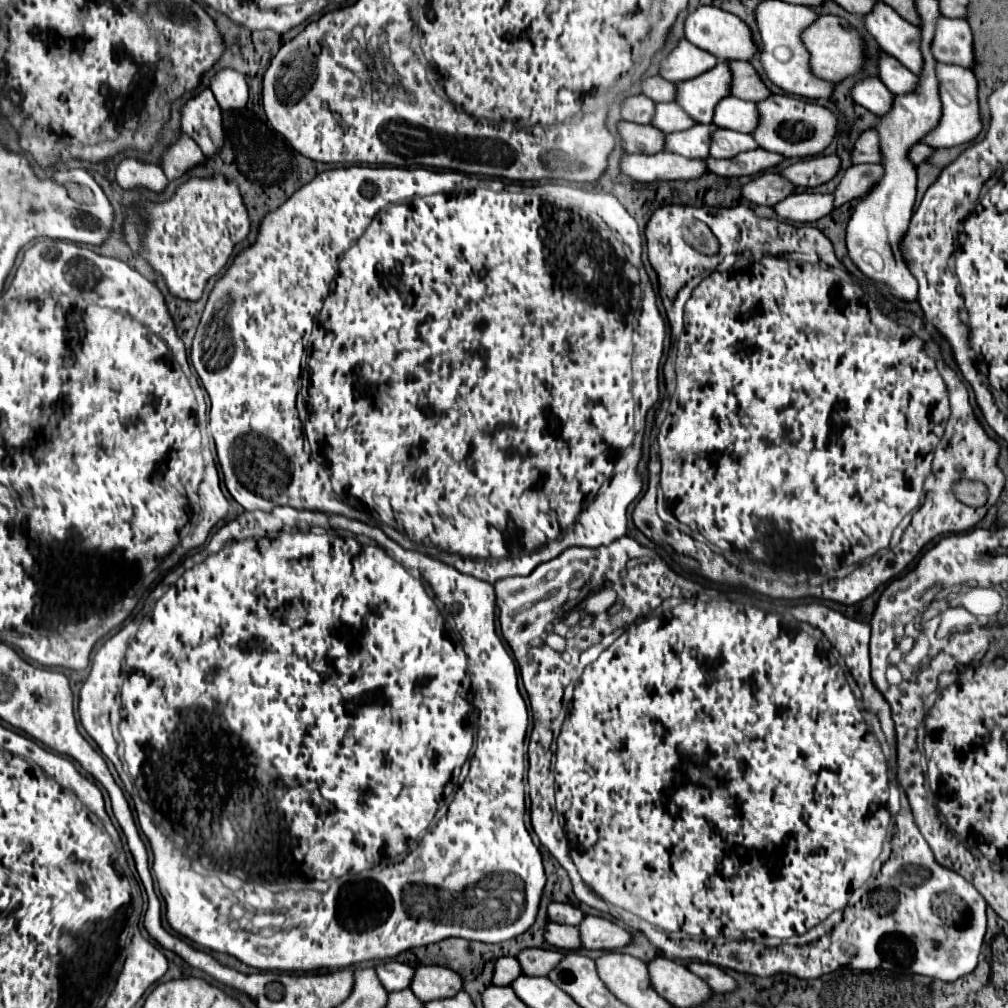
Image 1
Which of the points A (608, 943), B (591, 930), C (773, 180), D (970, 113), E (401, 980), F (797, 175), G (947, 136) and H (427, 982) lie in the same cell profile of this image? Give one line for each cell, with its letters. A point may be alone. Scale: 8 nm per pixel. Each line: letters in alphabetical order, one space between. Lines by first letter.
A B
C
D G
E
F
H

